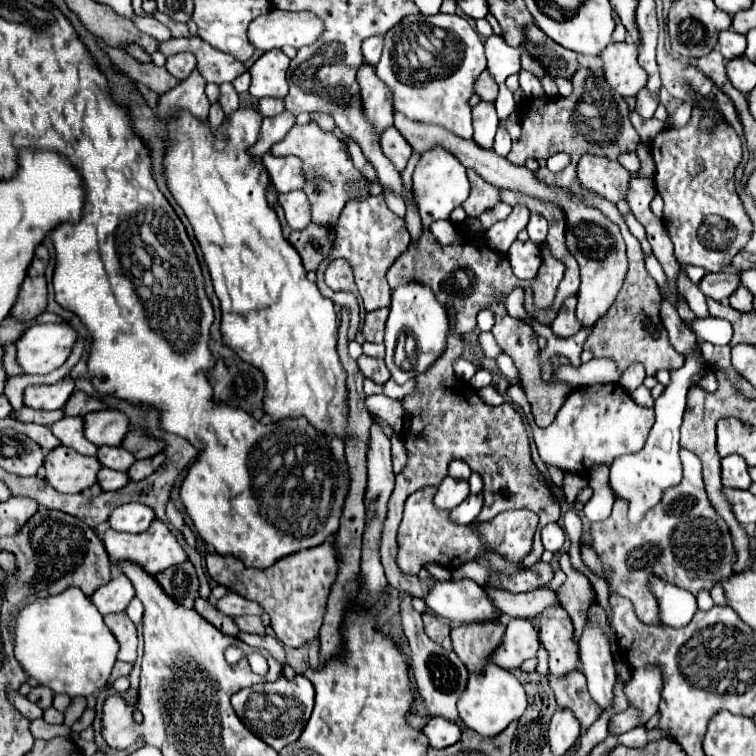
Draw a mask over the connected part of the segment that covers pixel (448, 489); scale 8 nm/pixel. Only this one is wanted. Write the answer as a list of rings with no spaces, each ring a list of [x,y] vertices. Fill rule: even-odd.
[[[447,476],[435,496],[435,506],[443,510],[453,510],[459,506],[465,498],[469,496],[469,482],[467,480],[457,480],[453,476]]]

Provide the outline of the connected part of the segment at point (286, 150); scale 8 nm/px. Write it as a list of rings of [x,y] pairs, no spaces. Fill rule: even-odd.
[[[309,122],[305,126],[293,126],[281,142],[273,144],[271,154],[297,156],[303,160],[303,168],[305,168],[305,176],[307,176],[307,184],[303,190],[311,202],[311,214],[313,214],[311,220],[319,226],[335,226],[335,222],[347,202],[345,198],[369,196],[365,192],[349,188],[349,182],[361,180],[363,176],[359,174],[359,170],[355,170],[351,156],[347,152],[347,146],[333,132],[323,132],[317,122]]]

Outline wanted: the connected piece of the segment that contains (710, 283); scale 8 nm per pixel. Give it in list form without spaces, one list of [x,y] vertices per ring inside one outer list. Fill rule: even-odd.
[[[725,272],[705,274],[699,282],[699,288],[705,296],[709,296],[717,302],[727,302],[727,298],[739,288],[737,274],[725,274]]]

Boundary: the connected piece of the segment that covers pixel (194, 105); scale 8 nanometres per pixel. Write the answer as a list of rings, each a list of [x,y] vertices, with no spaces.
[[[193,70],[193,74],[179,82],[173,90],[159,96],[157,101],[158,116],[163,123],[166,123],[174,110],[189,110],[199,120],[207,122],[209,114],[209,100],[205,96],[205,78],[199,74],[199,70]]]

